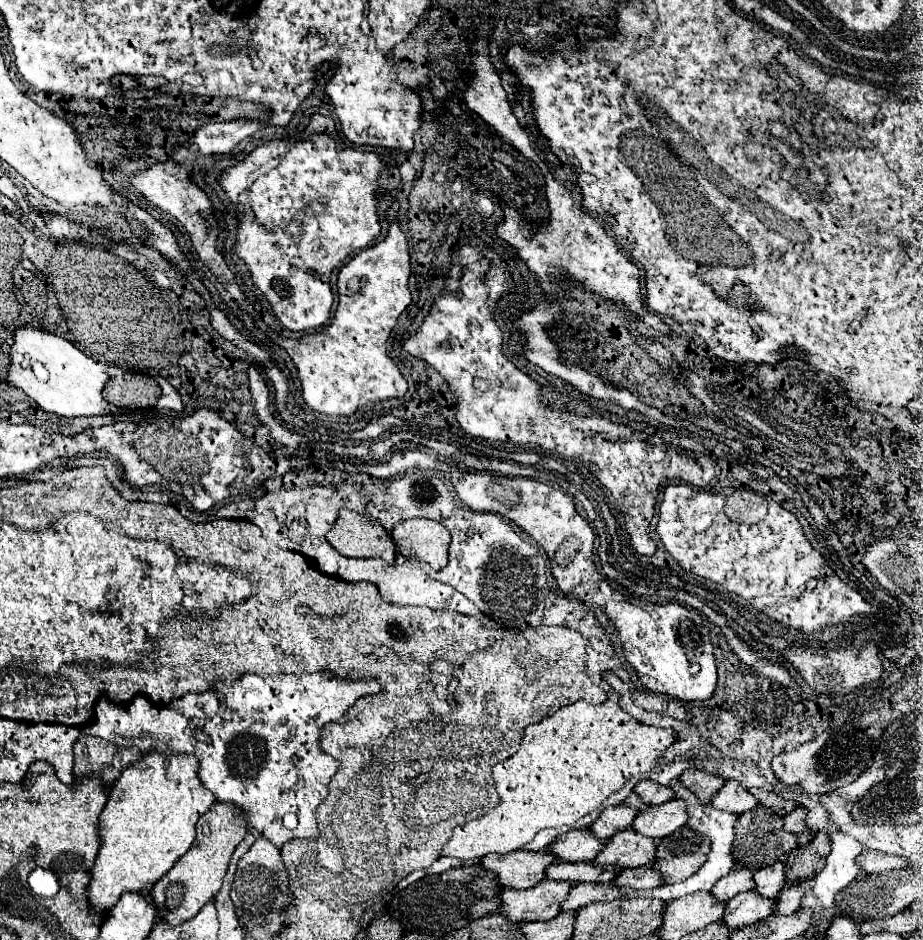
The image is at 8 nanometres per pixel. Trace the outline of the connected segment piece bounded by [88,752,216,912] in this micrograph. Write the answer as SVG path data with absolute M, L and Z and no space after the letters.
M148 752L136 764L128 766L120 780L110 790L108 804L100 818L100 852L92 868L92 882L88 886L88 900L102 912L110 910L124 892L150 890L174 862L188 852L196 838L196 822L214 804L212 792L198 780L198 758L190 754Z

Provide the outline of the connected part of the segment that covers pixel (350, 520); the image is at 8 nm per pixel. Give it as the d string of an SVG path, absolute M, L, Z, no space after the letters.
M340 510L332 530L326 534L332 548L346 558L382 558L394 564L396 546L382 524L354 510Z

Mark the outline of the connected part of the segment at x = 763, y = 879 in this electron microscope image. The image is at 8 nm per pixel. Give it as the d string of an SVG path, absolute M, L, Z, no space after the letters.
M782 856L782 860L758 870L754 874L754 882L756 882L756 890L762 894L762 896L768 896L768 898L776 898L778 892L782 890L784 886L784 862L786 858Z

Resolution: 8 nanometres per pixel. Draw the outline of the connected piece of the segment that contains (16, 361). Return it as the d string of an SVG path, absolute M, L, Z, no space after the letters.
M22 324L14 332L10 346L10 366L6 380L20 388L28 398L38 402L46 412L58 416L104 416L110 404L102 396L102 386L110 378L108 366L78 350L64 336L42 330L32 324Z

